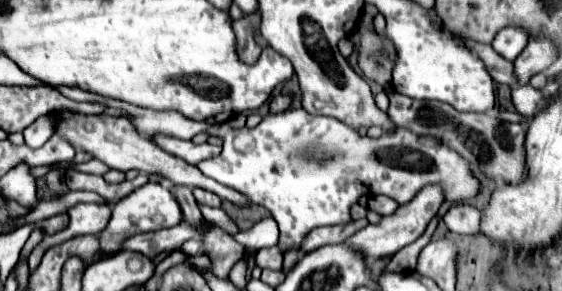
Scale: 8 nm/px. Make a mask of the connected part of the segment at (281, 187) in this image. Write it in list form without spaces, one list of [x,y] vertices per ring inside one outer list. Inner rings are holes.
[[[58,87],[60,91],[62,91],[62,95],[66,95],[68,99],[74,99],[74,101],[100,101],[100,103],[106,103],[106,105],[110,105],[110,107],[122,107],[122,109],[126,109],[128,113],[132,113],[134,115],[134,119],[132,119],[132,123],[134,123],[134,127],[138,129],[138,133],[140,135],[144,135],[144,137],[152,137],[154,133],[166,133],[166,135],[172,135],[172,137],[180,137],[180,139],[192,139],[196,133],[200,133],[200,131],[208,131],[210,135],[220,135],[222,139],[224,139],[224,147],[222,147],[222,153],[218,155],[218,157],[214,157],[214,159],[206,159],[204,163],[198,163],[198,169],[206,175],[206,177],[212,177],[212,179],[216,179],[216,181],[220,181],[222,185],[226,185],[226,187],[230,187],[230,189],[236,189],[236,191],[240,191],[242,195],[246,195],[252,203],[256,203],[256,205],[262,205],[262,207],[266,207],[270,213],[272,213],[272,217],[276,219],[276,223],[278,223],[278,227],[280,227],[280,251],[284,253],[284,251],[288,251],[288,247],[292,247],[292,249],[300,249],[300,243],[304,241],[304,235],[308,233],[308,231],[312,231],[314,227],[322,227],[322,225],[342,225],[342,223],[348,223],[350,221],[350,205],[352,203],[358,203],[358,197],[362,197],[362,195],[386,195],[386,197],[392,197],[394,201],[398,201],[400,205],[404,205],[404,203],[408,203],[408,201],[412,201],[414,199],[414,195],[420,191],[420,189],[424,189],[426,185],[432,185],[432,183],[436,183],[436,185],[440,185],[442,187],[442,191],[444,191],[444,199],[448,201],[448,203],[464,203],[464,201],[470,201],[470,199],[474,199],[478,193],[480,193],[480,179],[470,171],[470,165],[456,153],[456,151],[452,151],[450,147],[446,147],[446,145],[442,145],[438,139],[432,139],[432,137],[418,137],[418,135],[390,135],[390,133],[384,133],[380,139],[370,139],[370,137],[362,137],[362,135],[358,135],[358,131],[352,131],[348,125],[344,125],[342,121],[338,121],[338,119],[334,119],[334,117],[324,117],[324,115],[310,115],[310,113],[306,113],[304,109],[288,109],[288,111],[284,111],[284,113],[276,113],[276,115],[266,115],[254,129],[248,129],[248,127],[242,127],[242,129],[232,129],[232,127],[228,127],[226,123],[220,123],[220,125],[208,125],[208,123],[196,123],[196,121],[190,121],[190,119],[186,119],[184,115],[180,115],[180,113],[176,113],[176,111],[152,111],[152,109],[140,109],[140,107],[134,107],[134,105],[128,105],[128,103],[122,103],[122,101],[114,101],[114,99],[104,99],[104,97],[98,97],[98,95],[92,95],[92,93],[86,93],[86,91],[82,91],[82,89],[74,89],[74,87]]]

